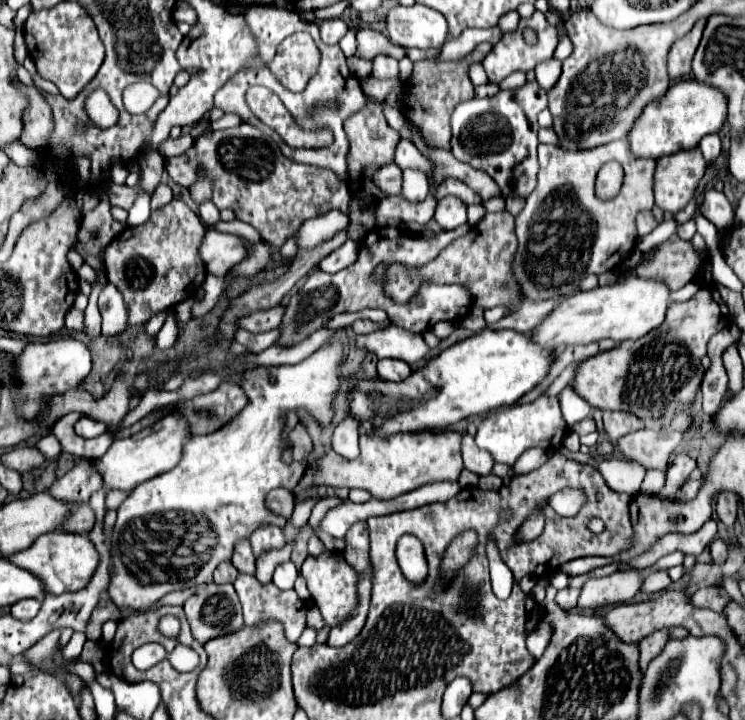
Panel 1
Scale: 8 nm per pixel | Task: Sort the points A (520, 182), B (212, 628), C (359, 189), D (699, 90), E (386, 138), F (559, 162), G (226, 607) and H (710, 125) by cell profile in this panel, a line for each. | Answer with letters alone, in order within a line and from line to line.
A
B G
C E
D H
F

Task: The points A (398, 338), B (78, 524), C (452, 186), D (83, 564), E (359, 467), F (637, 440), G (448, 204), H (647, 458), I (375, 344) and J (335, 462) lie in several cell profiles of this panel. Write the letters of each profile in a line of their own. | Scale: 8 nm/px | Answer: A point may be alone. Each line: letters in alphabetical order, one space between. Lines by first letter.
A I
B
C
D
E J
F H
G

